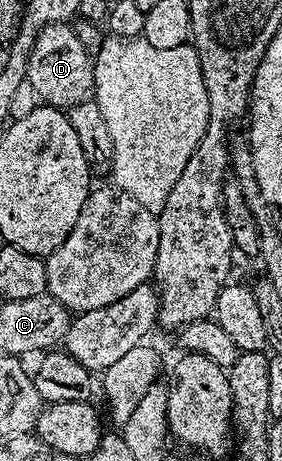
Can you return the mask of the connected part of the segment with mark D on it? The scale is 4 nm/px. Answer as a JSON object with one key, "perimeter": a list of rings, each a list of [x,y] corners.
{"perimeter":[[[48,23],[38,33],[34,45],[30,49],[28,58],[28,74],[26,76],[27,86],[32,86],[32,91],[37,95],[41,104],[49,107],[59,107],[67,109],[78,105],[83,99],[89,98],[93,94],[94,84],[92,81],[92,68],[94,66],[93,56],[88,55],[84,48],[84,43],[71,31],[68,23]]]}

